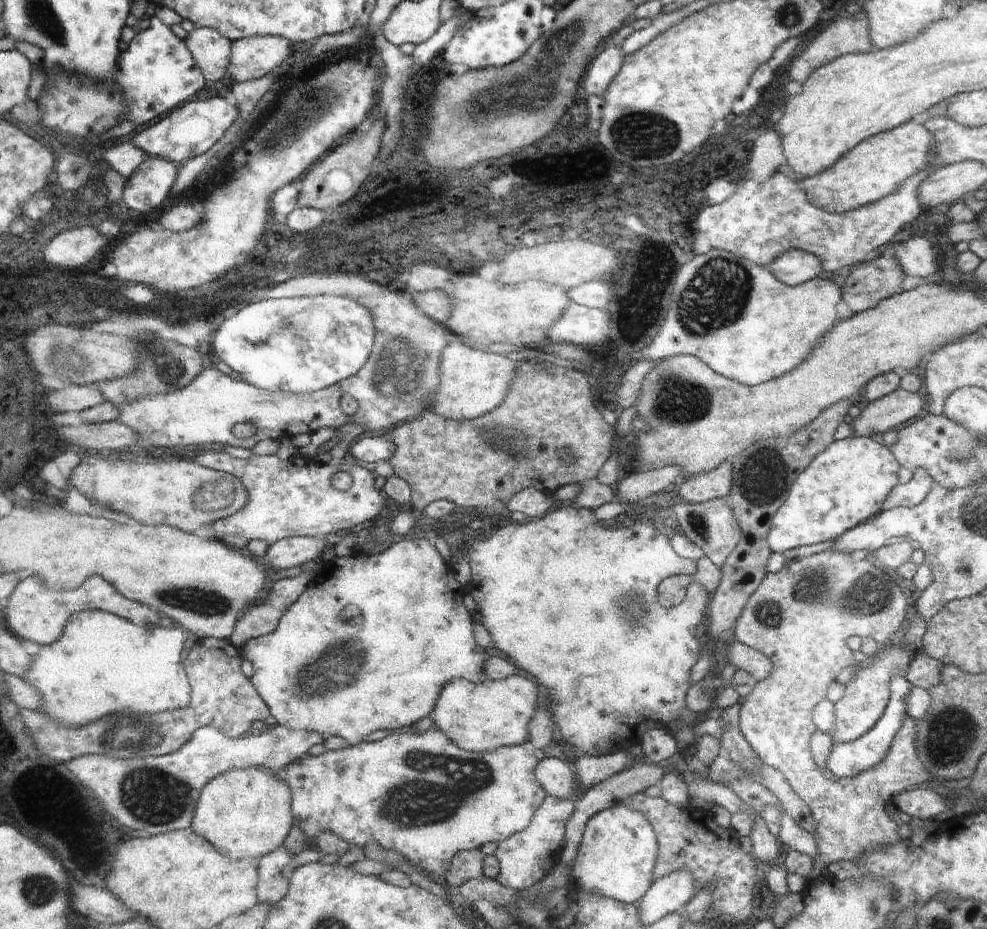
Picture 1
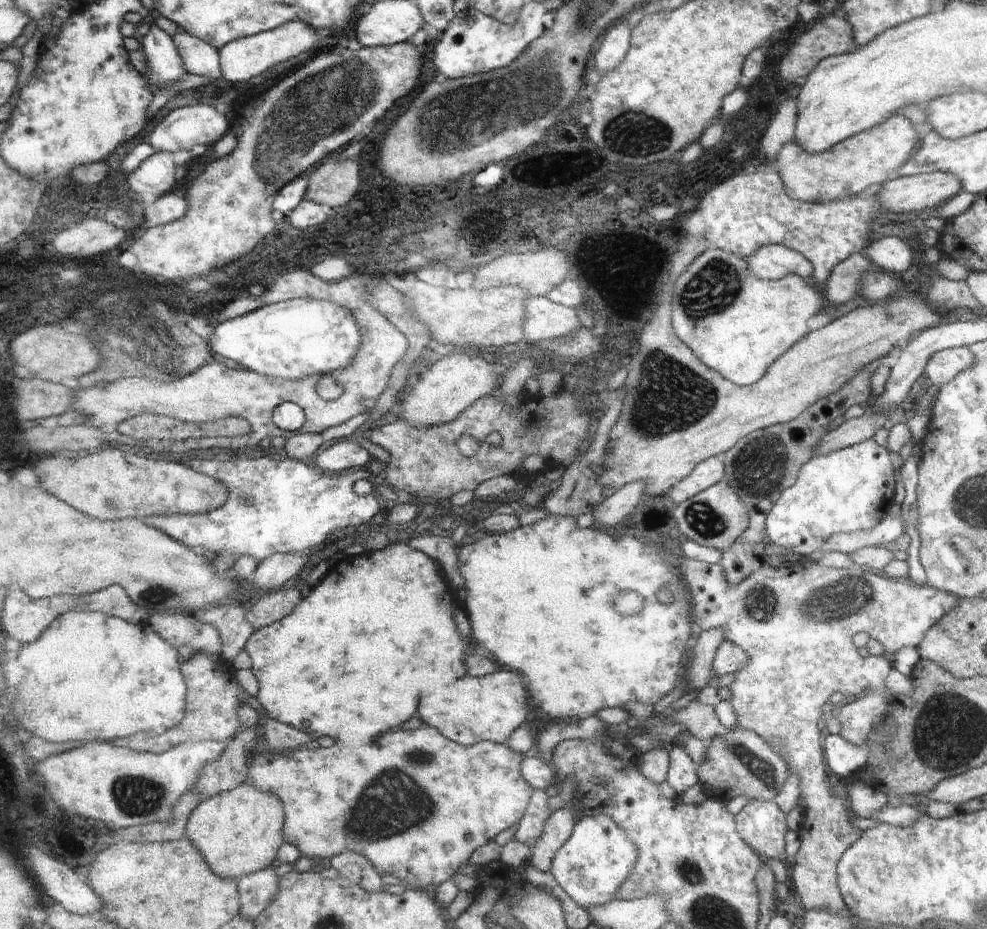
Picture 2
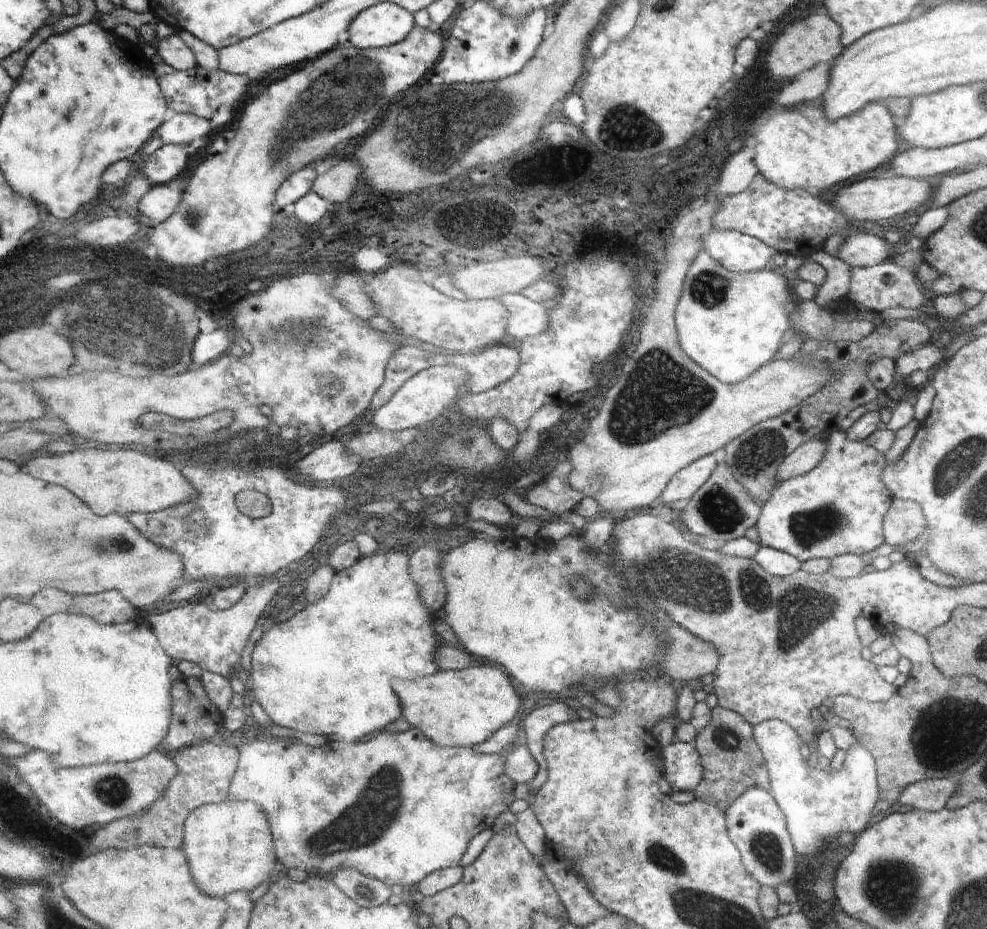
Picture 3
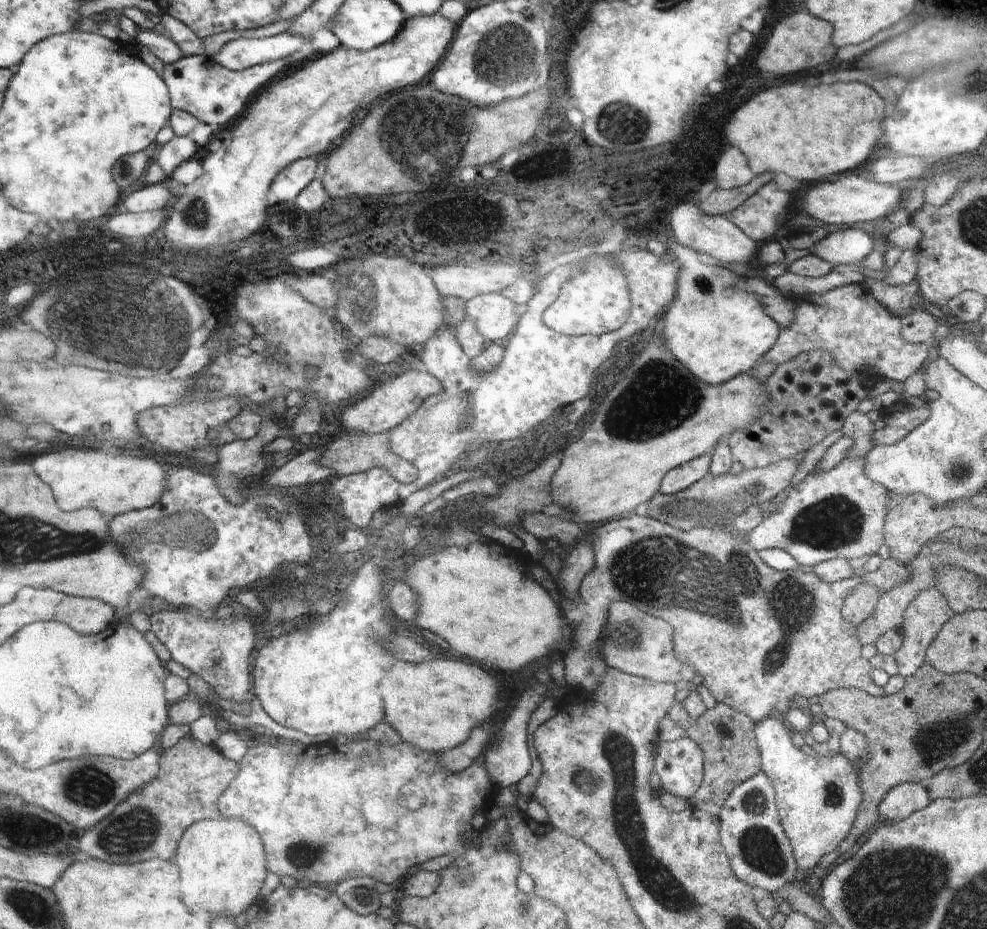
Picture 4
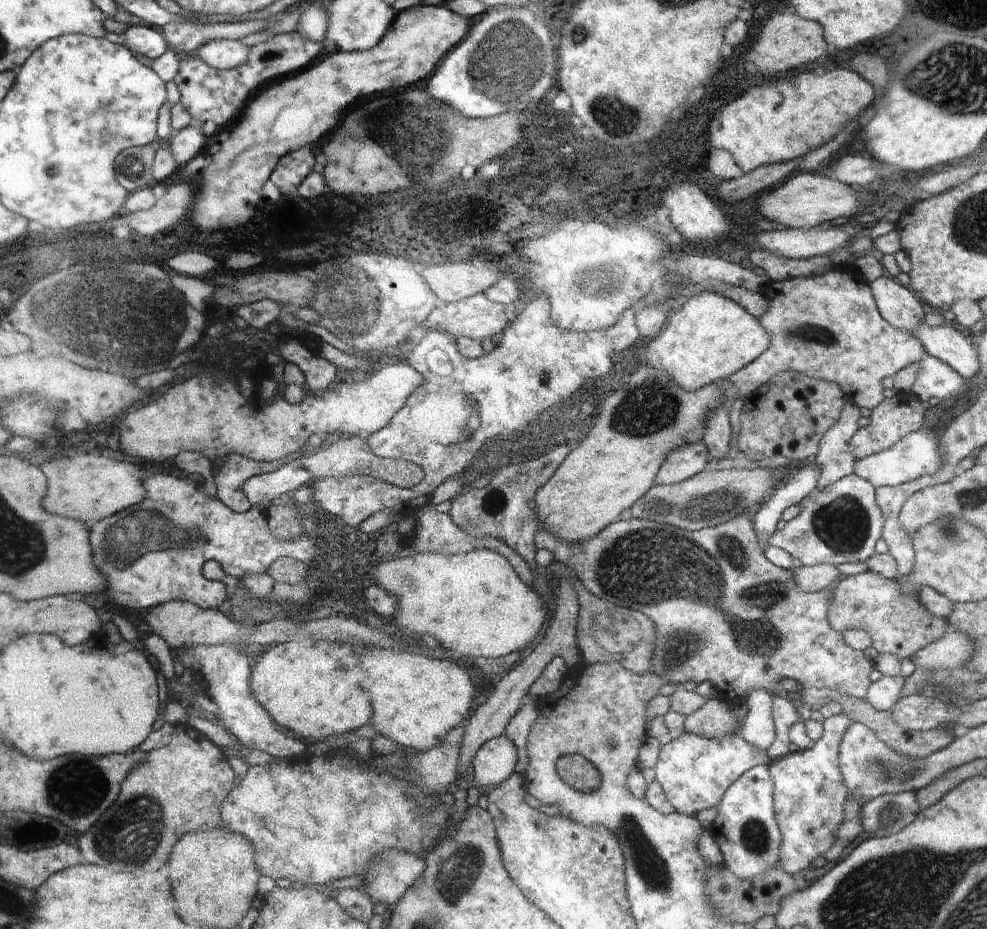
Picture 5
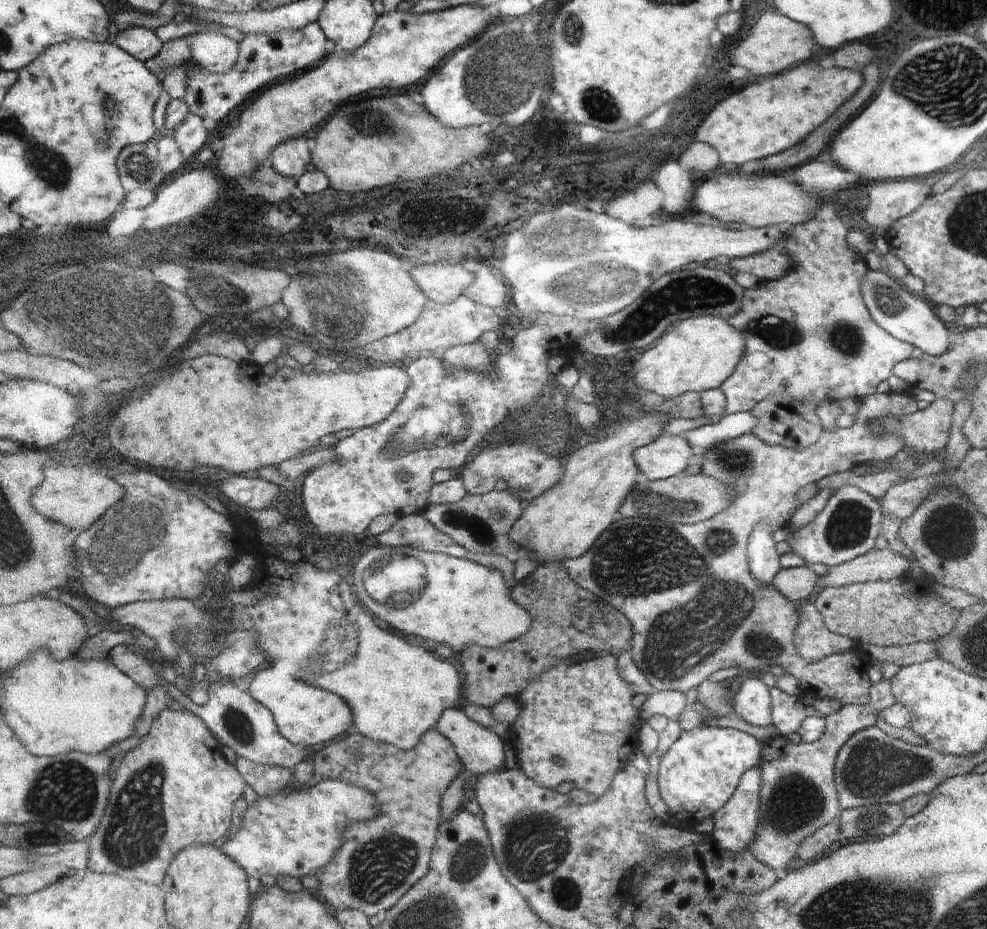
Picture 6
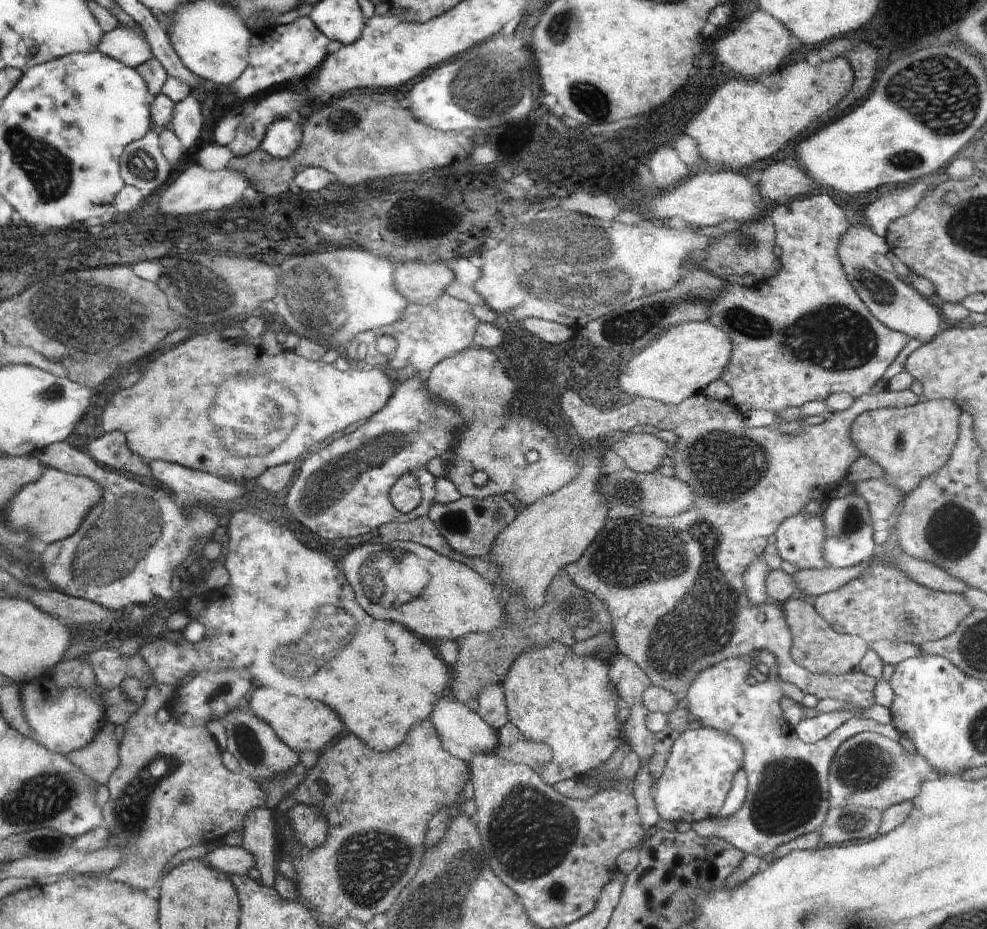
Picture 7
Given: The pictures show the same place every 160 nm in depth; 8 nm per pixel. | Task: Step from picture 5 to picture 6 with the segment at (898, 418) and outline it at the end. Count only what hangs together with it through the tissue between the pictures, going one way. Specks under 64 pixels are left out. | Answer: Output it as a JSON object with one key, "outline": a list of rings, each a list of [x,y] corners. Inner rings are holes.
{"outline":[[[894,391],[868,395],[859,402],[860,410],[854,415],[852,426],[823,429],[820,438],[803,449],[771,445],[752,432],[718,442],[703,452],[698,474],[731,486],[733,497],[728,507],[711,516],[710,520],[686,526],[658,524],[646,520],[642,522],[642,518],[622,518],[614,526],[610,525],[588,552],[578,558],[561,559],[561,565],[576,585],[586,587],[592,594],[606,599],[610,606],[617,607],[622,614],[628,616],[634,630],[632,646],[628,652],[654,691],[678,691],[686,694],[690,688],[697,688],[711,674],[722,668],[742,668],[744,672],[759,676],[769,671],[771,666],[778,665],[784,668],[784,672],[796,678],[801,690],[816,690],[844,705],[866,706],[872,684],[856,653],[848,651],[831,654],[815,663],[798,654],[794,638],[800,626],[799,604],[790,602],[774,585],[767,585],[754,578],[754,574],[750,572],[748,544],[760,521],[771,527],[772,534],[789,524],[797,509],[796,493],[809,482],[817,483],[832,473],[851,471],[852,466],[868,463],[868,460],[876,464],[905,453],[907,450],[904,448],[904,439],[897,435],[878,435],[872,430],[872,424],[880,417],[903,417],[912,414],[918,410],[916,402],[912,396]]]}

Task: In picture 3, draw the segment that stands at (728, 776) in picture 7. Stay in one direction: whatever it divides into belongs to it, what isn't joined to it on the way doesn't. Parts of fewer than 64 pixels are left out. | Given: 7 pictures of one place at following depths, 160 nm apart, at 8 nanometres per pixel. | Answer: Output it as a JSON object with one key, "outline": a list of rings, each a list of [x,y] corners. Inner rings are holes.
{"outline":[[[686,741],[671,742],[660,755],[663,761],[662,775],[673,791],[690,791],[700,784],[705,774],[701,755],[696,746]]]}

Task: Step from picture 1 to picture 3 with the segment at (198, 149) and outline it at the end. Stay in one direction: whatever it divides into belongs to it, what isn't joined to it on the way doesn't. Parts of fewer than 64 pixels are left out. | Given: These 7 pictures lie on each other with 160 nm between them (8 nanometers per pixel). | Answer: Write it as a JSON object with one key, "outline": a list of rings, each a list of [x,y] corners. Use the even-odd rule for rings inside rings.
{"outline":[[[174,113],[157,134],[162,137],[164,145],[177,144],[185,147],[195,138],[204,138],[217,132],[209,120],[190,113]]]}

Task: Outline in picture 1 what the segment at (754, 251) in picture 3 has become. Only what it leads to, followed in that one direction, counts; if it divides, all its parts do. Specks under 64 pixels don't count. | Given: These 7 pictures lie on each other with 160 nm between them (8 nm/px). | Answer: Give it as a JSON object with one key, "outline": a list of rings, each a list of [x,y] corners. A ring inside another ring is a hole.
{"outline":[[[790,249],[774,260],[768,268],[786,286],[795,287],[822,275],[820,259],[815,254],[800,249]]]}

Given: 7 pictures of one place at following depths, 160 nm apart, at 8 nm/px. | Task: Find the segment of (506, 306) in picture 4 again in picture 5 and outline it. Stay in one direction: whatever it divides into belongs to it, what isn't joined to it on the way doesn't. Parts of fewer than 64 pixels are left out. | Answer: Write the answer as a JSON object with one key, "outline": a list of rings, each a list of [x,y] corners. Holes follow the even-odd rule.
{"outline":[[[476,294],[472,298],[464,298],[462,302],[446,304],[434,310],[434,314],[430,314],[430,322],[426,322],[426,328],[446,330],[456,338],[468,336],[482,340],[502,332],[506,324],[508,318],[504,314],[504,306]]]}

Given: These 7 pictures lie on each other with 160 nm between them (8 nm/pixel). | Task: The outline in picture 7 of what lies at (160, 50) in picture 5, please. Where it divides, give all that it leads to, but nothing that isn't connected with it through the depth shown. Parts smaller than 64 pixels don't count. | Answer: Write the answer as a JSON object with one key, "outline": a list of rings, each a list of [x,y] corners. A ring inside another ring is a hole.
{"outline":[[[116,27],[102,39],[99,50],[137,69],[152,55],[152,46],[145,36],[128,27]]]}

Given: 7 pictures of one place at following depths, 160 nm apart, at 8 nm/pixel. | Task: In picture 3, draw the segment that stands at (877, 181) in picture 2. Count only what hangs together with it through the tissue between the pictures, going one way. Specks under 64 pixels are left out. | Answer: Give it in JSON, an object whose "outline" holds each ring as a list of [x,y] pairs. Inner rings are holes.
{"outline":[[[816,99],[811,102],[810,108],[798,110],[798,108],[784,108],[778,102],[770,102],[764,110],[760,110],[754,120],[750,122],[750,134],[754,138],[756,154],[754,162],[758,172],[764,175],[770,182],[786,190],[806,190],[812,194],[826,192],[828,188],[840,186],[842,182],[850,182],[860,174],[868,174],[876,170],[878,166],[884,166],[898,148],[896,138],[896,124],[894,118],[888,114],[888,110],[878,101],[872,102],[874,106],[866,105],[864,109],[857,110],[849,116],[838,117],[837,121],[831,121],[822,106],[823,100]]]}

